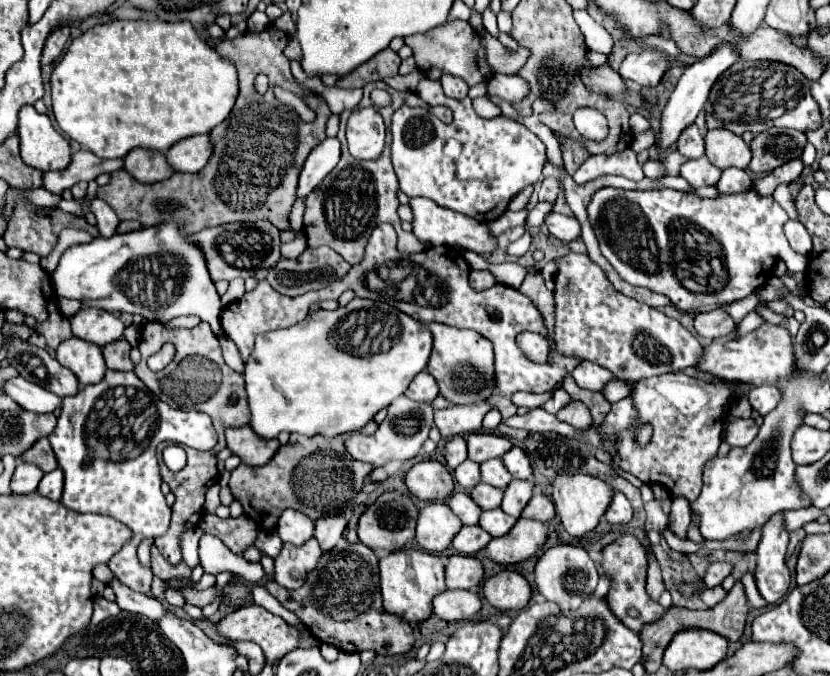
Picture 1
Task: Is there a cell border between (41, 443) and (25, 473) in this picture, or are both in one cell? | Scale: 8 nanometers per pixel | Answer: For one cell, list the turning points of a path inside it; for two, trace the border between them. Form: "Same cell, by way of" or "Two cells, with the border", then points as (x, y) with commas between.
Two cells, with the border (19, 461), (36, 465), (38, 468), (40, 468), (40, 470), (42, 470), (42, 472), (45, 473)

